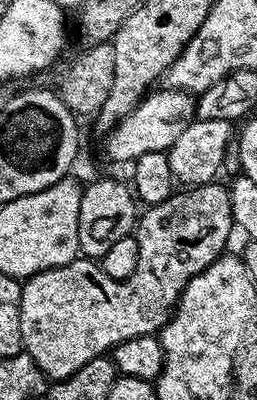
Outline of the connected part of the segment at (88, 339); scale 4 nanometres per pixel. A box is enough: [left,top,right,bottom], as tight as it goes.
[20,180,234,380]

